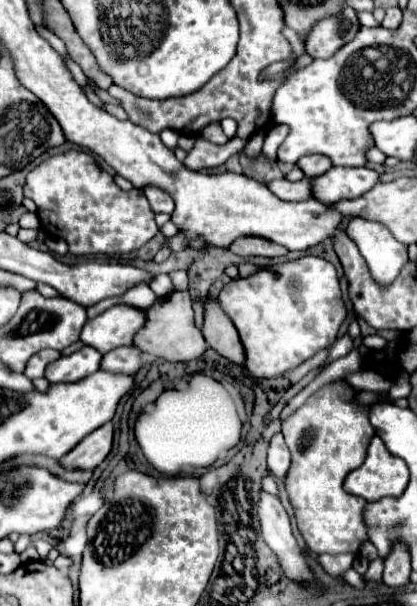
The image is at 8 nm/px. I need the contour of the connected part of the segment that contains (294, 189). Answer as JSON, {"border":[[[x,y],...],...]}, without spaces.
{"border":[[[286,178],[280,180],[270,180],[268,190],[278,196],[280,200],[288,200],[288,202],[298,202],[298,200],[308,200],[312,198],[312,190],[310,190],[310,178],[304,178],[300,182],[290,182]]]}

